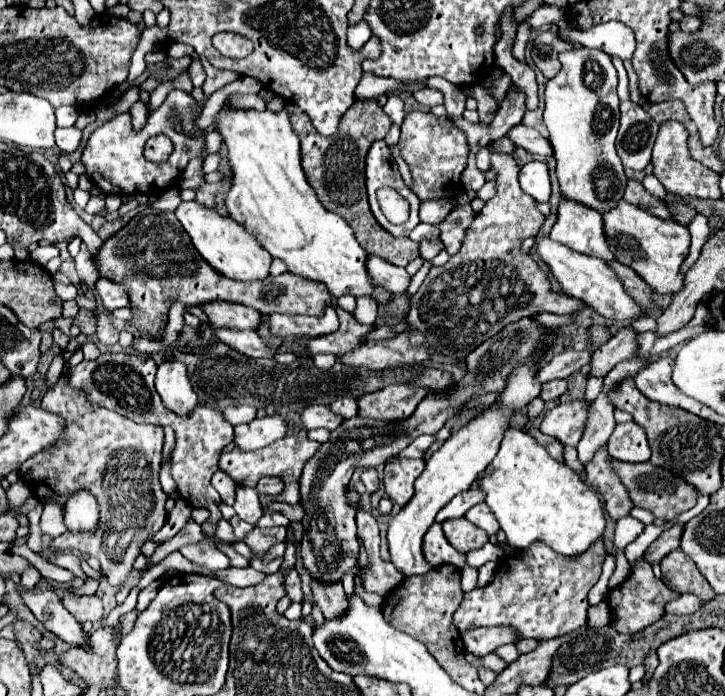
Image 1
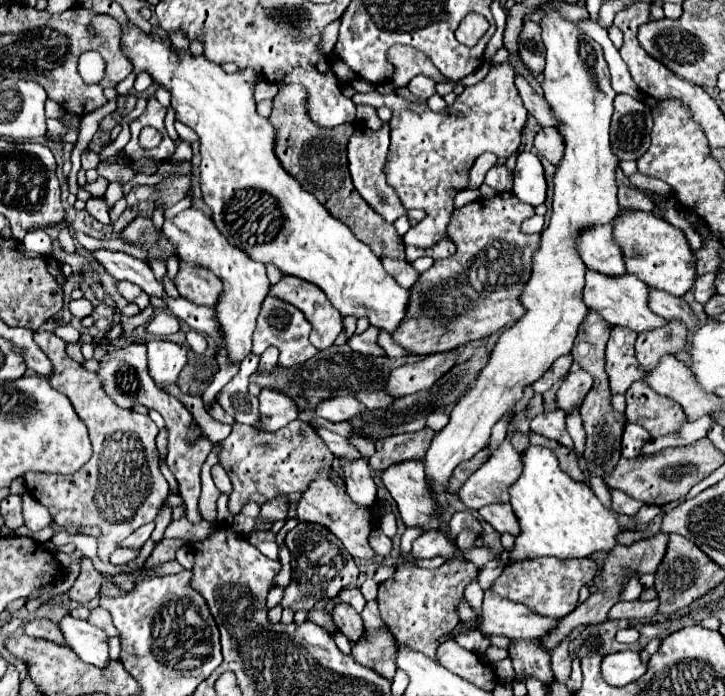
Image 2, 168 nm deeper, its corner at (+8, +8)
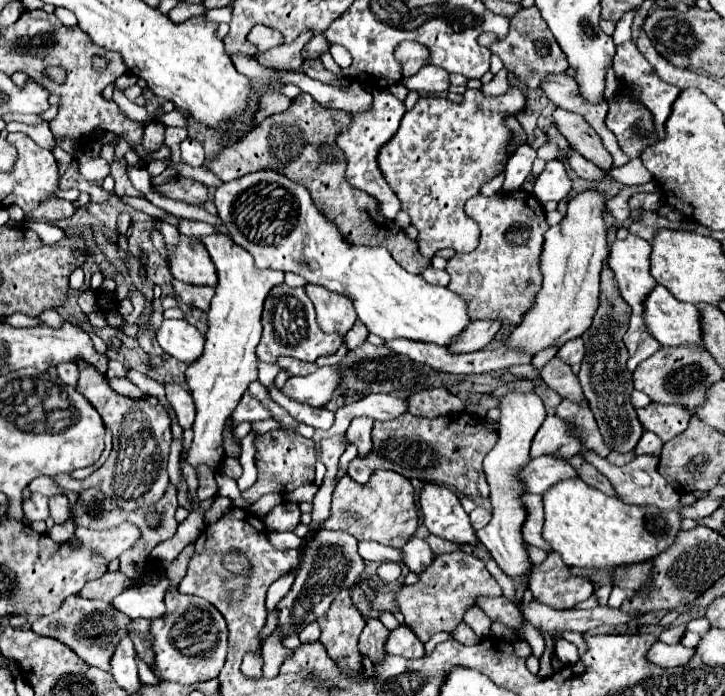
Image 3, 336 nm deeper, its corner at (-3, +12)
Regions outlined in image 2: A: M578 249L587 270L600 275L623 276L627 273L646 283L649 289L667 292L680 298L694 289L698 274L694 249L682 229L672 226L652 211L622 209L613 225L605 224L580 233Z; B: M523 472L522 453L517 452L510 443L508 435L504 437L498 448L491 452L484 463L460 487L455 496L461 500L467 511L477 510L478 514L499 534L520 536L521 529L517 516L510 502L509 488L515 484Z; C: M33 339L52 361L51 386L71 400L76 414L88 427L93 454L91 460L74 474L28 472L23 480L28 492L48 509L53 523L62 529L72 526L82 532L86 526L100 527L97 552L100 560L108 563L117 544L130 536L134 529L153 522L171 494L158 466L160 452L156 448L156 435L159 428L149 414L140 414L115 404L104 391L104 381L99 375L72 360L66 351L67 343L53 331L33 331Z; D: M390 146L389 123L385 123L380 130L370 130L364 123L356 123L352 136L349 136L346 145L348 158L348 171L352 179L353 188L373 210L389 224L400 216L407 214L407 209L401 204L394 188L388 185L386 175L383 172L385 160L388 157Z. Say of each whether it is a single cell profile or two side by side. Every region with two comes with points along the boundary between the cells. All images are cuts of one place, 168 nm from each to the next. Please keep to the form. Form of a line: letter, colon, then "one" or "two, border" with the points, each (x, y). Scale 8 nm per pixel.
A: two, border (613, 225), (614, 239), (623, 255), (624, 266), (627, 272)
B: two, border (508, 503), (490, 503), (477, 510)
C: one
D: one

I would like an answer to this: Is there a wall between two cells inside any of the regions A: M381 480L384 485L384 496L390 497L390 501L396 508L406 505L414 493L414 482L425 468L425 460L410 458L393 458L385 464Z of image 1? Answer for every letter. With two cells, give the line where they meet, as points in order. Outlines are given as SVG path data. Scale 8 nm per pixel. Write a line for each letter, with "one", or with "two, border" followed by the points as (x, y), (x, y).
A: one

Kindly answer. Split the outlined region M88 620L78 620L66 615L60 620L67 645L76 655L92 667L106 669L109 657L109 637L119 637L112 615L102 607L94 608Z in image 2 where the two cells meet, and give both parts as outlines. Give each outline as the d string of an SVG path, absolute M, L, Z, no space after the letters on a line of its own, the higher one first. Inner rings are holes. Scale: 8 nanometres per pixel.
M102 607L94 608L89 614L88 623L93 624L97 628L101 628L109 637L119 637L118 630L114 626L112 615Z
M66 615L59 622L67 645L76 655L92 667L106 669L109 657L109 636L101 628L89 624L87 620L78 620Z

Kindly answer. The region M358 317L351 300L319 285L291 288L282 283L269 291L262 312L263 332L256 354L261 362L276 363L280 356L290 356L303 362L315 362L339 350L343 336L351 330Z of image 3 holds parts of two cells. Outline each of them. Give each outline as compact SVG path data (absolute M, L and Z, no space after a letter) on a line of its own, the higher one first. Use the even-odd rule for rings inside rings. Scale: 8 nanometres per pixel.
M282 283L269 291L262 312L263 332L256 354L261 362L276 363L280 356L290 356L303 362L315 362L318 358L331 356L339 350L343 337L326 334L319 328L313 302L304 287L291 288Z
M308 283L304 289L314 304L316 321L323 333L345 336L358 319L351 300L319 285Z

